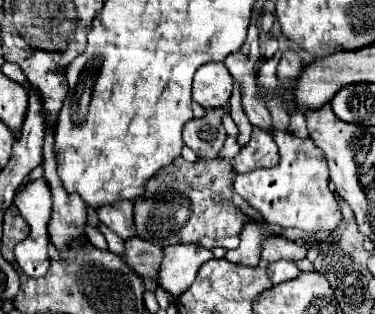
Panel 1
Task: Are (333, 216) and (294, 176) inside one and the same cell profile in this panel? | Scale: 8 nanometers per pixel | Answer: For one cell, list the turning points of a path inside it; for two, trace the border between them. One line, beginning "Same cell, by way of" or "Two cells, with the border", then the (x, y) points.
Same cell, by way of (315, 196)

